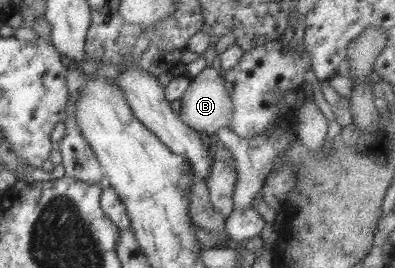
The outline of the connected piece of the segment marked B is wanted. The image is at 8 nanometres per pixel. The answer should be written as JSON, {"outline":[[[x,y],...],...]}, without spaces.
{"outline":[[[213,62],[205,66],[200,73],[191,79],[188,88],[182,94],[179,119],[188,128],[198,134],[216,134],[219,128],[229,127],[232,104],[225,91],[225,80],[222,71]]]}

